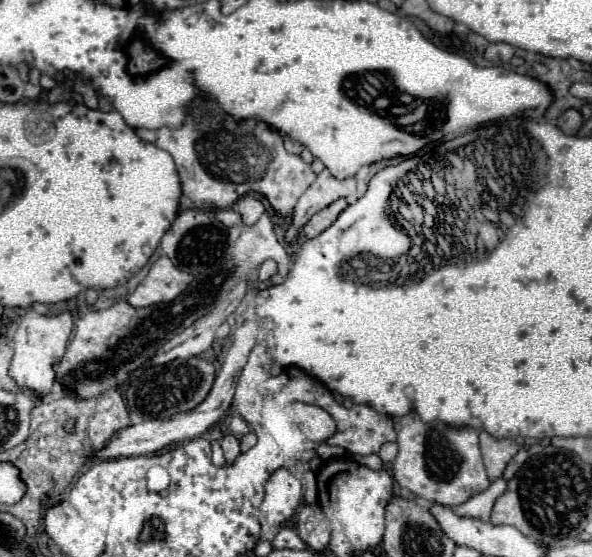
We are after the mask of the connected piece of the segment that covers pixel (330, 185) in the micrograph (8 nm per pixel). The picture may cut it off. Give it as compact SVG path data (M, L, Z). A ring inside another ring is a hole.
M326 169L316 177L316 181L304 191L304 195L298 199L294 207L294 219L290 229L286 231L286 241L294 243L304 227L304 223L318 211L322 211L326 205L334 203L340 197L348 197L356 191L356 179L336 179Z

